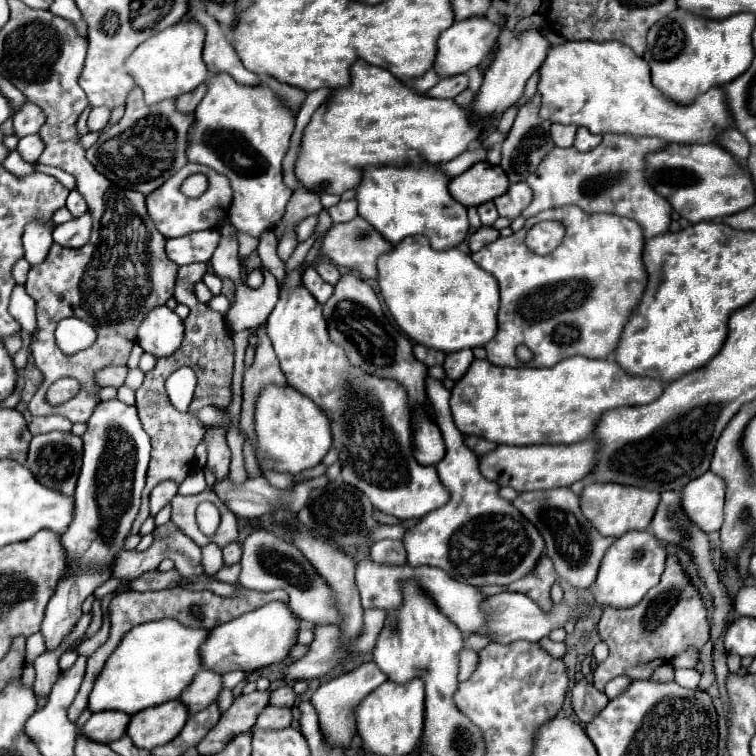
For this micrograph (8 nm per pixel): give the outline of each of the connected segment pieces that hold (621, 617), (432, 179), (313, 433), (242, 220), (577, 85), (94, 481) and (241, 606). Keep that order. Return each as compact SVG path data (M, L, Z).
M668 557L662 579L652 587L644 599L628 609L606 607L598 623L600 639L610 647L606 661L598 663L594 671L594 687L604 691L604 685L618 677L626 675L630 679L648 679L652 671L670 661L686 647L702 647L710 639L710 621L706 617L706 605L686 575L678 557Z
M412 163L406 167L368 167L356 189L358 213L386 241L398 245L408 235L426 235L438 251L460 245L468 235L466 207L454 201L448 193L448 177L438 177L434 165Z
M276 387L262 391L256 405L256 433L258 433L258 455L272 469L282 469L284 473L302 473L316 467L332 447L332 429L328 417L310 401L306 395L298 393L294 387Z
M214 75L208 81L208 93L196 107L196 123L188 133L188 149L186 155L190 163L202 163L212 167L214 171L226 175L230 179L234 191L234 203L230 207L228 219L230 223L253 237L260 238L266 230L274 228L286 211L286 203L292 191L282 181L282 159L290 147L290 135L294 131L294 121L290 121L290 113L274 101L274 93L262 87L244 87L238 85L230 75Z
M568 41L550 47L540 67L540 119L588 127L590 133L660 137L668 143L710 143L734 125L722 87L712 87L688 105L680 105L650 81L648 63L622 43Z
M118 399L100 401L96 405L82 439L84 463L74 493L74 521L62 535L66 575L60 579L54 595L48 601L46 617L40 629L48 649L58 647L60 641L72 631L82 615L82 601L112 577L118 553L124 549L124 539L130 535L130 527L140 509L140 495L150 461L150 437L142 429L136 409Z
M172 587L172 589L164 589L164 591L148 591L148 593L136 593L136 591L126 591L122 595L116 595L110 603L110 619L112 619L112 627L110 627L110 637L108 641L88 659L88 665L86 665L86 675L84 675L84 681L80 685L80 691L76 695L76 699L72 701L70 709L68 709L68 719L70 721L76 721L78 715L86 709L88 705L88 695L90 695L90 689L94 685L94 679L98 677L104 661L108 659L108 655L114 651L114 647L120 643L120 639L136 625L142 625L142 623L150 623L150 621L160 621L160 619L176 619L180 621L182 625L186 627L192 627L192 629L214 629L216 627L216 621L218 625L226 623L226 621L232 621L234 617L240 617L248 611L254 611L254 609L260 609L272 601L282 601L282 603L288 603L288 597L286 593L260 593L260 591L252 591L252 589L246 589L246 587L238 587L238 595L236 597L218 597L210 591L188 591L188 589L182 589L182 587Z

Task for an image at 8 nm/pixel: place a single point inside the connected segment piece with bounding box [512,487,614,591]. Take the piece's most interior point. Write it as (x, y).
(576, 548)

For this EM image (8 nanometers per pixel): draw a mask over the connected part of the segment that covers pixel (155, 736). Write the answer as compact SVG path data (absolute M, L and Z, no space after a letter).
M178 699L150 707L132 715L126 735L138 749L152 751L154 747L172 741L188 719L188 709Z

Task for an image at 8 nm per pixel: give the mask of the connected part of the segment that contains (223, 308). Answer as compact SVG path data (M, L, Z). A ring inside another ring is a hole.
M220 294L220 295L214 296L208 302L208 306L211 309L213 309L215 311L218 311L219 313L222 313L223 315L225 315L227 313L227 311L229 310L229 308L230 308L230 302L227 299L227 297Z

